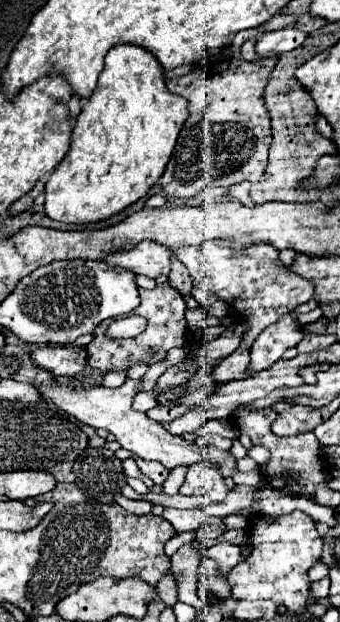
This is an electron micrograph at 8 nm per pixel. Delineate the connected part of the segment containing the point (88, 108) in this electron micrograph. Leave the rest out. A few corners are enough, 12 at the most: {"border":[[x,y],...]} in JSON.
{"border":[[114,46],[46,216],[96,224],[164,174],[186,100]]}

